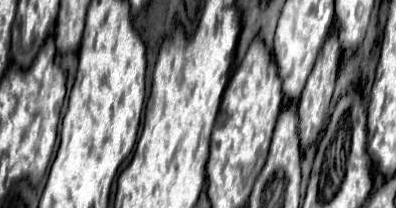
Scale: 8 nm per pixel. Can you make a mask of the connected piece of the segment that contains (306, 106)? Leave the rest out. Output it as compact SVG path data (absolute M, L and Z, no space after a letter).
M331 31L315 61L311 75L307 77L305 89L299 99L299 137L301 147L305 149L315 141L325 121L339 69L339 57L341 57L341 43L337 31Z

